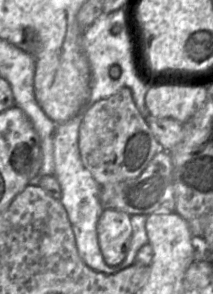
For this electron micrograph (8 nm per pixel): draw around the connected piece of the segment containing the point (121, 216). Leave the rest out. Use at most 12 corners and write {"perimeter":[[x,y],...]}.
{"perimeter":[[102,211],[97,237],[107,265],[122,263],[130,247],[128,213]]}

